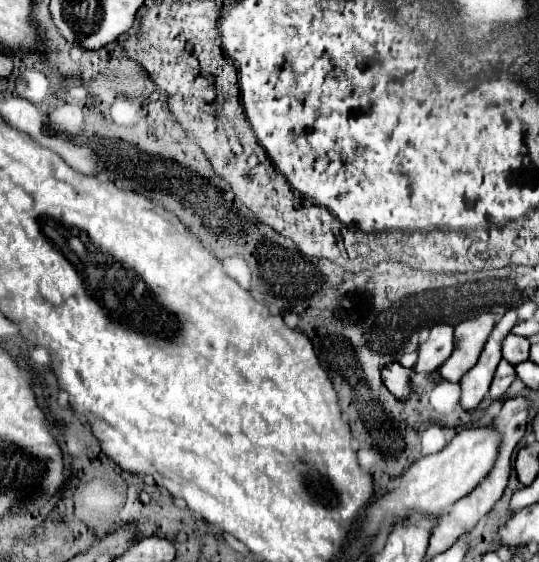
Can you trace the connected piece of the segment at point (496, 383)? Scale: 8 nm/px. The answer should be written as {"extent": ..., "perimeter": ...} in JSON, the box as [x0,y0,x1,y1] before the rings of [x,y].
{"extent":[490,360,516,400],"perimeter":[[[502,360],[502,362],[498,364],[498,368],[496,368],[496,374],[494,374],[494,380],[492,380],[492,386],[490,386],[490,396],[492,396],[492,400],[502,398],[502,396],[506,394],[508,386],[510,386],[514,380],[516,380],[516,370],[514,370],[514,366],[512,366],[510,362]]]}

